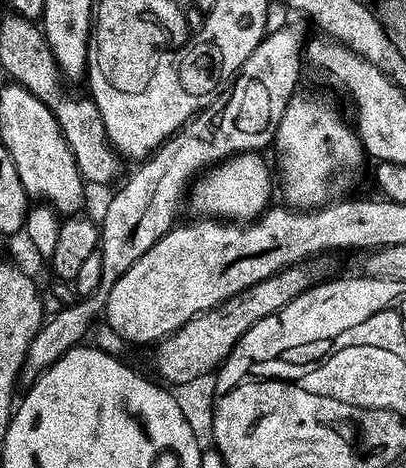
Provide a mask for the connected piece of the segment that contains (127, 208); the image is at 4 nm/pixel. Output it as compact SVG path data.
M294 23L267 33L249 59L245 59L233 84L224 88L207 108L182 125L150 157L136 164L139 166L132 171L131 178L108 199L103 209L103 221L98 222L101 283L97 291L75 299L72 305L57 310L52 317L50 314L39 326L23 360L21 381L24 386L29 387L45 370L53 367L61 355L88 340L97 318L106 310L113 283L117 283L117 279L121 279L121 275L125 275L125 271L129 271L129 267L133 267L133 263L137 263L153 243L172 229L179 204L182 201L184 204L185 194L206 167L240 153L263 151L266 145L268 148L274 142L281 115L285 115L285 107L296 96L299 68L304 68L304 65L305 36Z

